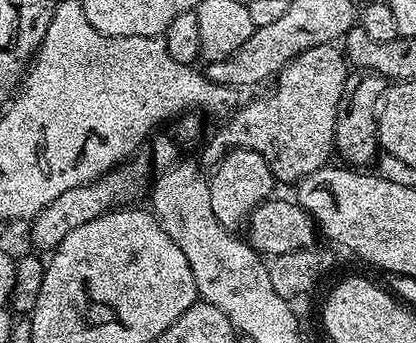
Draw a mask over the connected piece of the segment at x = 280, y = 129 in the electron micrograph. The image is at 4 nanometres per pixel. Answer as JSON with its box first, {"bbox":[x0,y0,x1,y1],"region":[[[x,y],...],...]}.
{"bbox":[200,42,351,184],"region":[[[328,42],[307,48],[307,52],[276,75],[277,87],[270,94],[234,109],[226,121],[230,122],[219,127],[213,139],[202,148],[200,161],[212,168],[224,154],[236,148],[259,152],[259,156],[269,161],[278,183],[296,184],[311,176],[311,172],[324,168],[334,153],[335,120],[350,73],[351,67],[340,45]]]}

